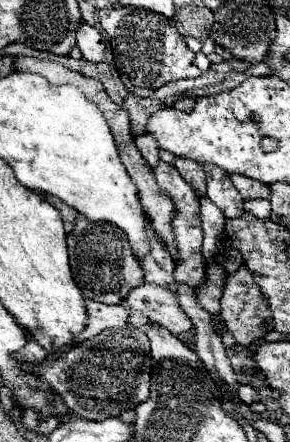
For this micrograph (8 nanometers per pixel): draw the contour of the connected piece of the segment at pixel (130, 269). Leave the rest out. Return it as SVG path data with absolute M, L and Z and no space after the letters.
M77 217L73 231L67 235L67 247L73 279L87 299L117 305L123 301L129 289L143 285L143 271L139 267L139 261L131 253L127 237L123 237L123 231L115 229L115 225L93 223L87 221L87 217Z

